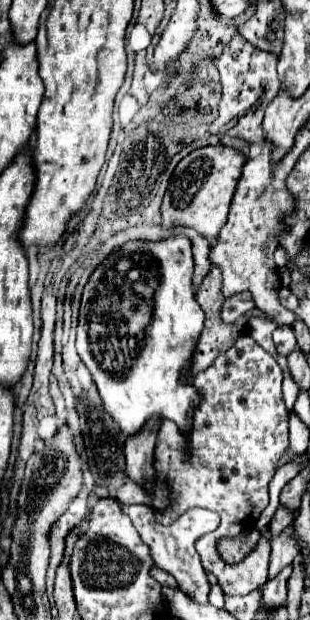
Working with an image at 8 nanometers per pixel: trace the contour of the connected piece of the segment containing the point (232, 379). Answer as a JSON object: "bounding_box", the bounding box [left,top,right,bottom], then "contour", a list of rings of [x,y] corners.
{"bounding_box":[118,335,288,595],"contour":[[[242,335],[232,349],[228,349],[224,355],[220,355],[210,369],[196,375],[194,385],[198,391],[202,391],[202,405],[194,413],[194,427],[190,433],[190,453],[184,453],[184,449],[178,445],[178,427],[170,421],[162,421],[162,427],[158,431],[156,451],[154,451],[154,469],[156,469],[156,485],[154,489],[142,491],[134,481],[126,481],[124,487],[118,489],[118,501],[138,501],[144,505],[154,507],[154,515],[162,525],[174,523],[182,513],[186,513],[192,507],[204,507],[212,509],[220,515],[220,525],[216,531],[202,535],[196,541],[196,551],[202,559],[202,567],[206,573],[216,575],[218,585],[226,595],[246,595],[254,589],[258,589],[266,581],[266,567],[270,555],[246,555],[242,563],[224,563],[216,549],[218,541],[222,537],[238,535],[242,529],[254,525],[254,521],[260,517],[260,513],[266,509],[270,497],[268,497],[268,485],[272,477],[278,471],[278,461],[282,459],[284,451],[288,449],[288,409],[282,401],[282,369],[274,361],[274,357],[264,351],[250,335]]]}

